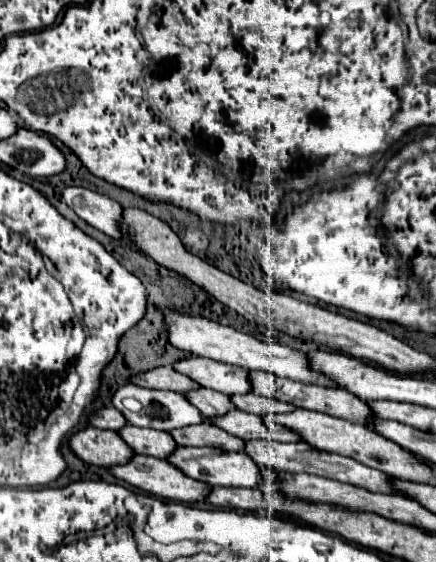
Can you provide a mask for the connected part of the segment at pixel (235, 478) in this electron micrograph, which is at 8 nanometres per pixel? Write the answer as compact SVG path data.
M178 446L166 458L166 462L176 466L178 470L182 470L188 478L210 484L210 486L254 488L260 480L260 468L262 468L242 452L226 452L226 450L214 450L214 448L186 448L186 446Z

